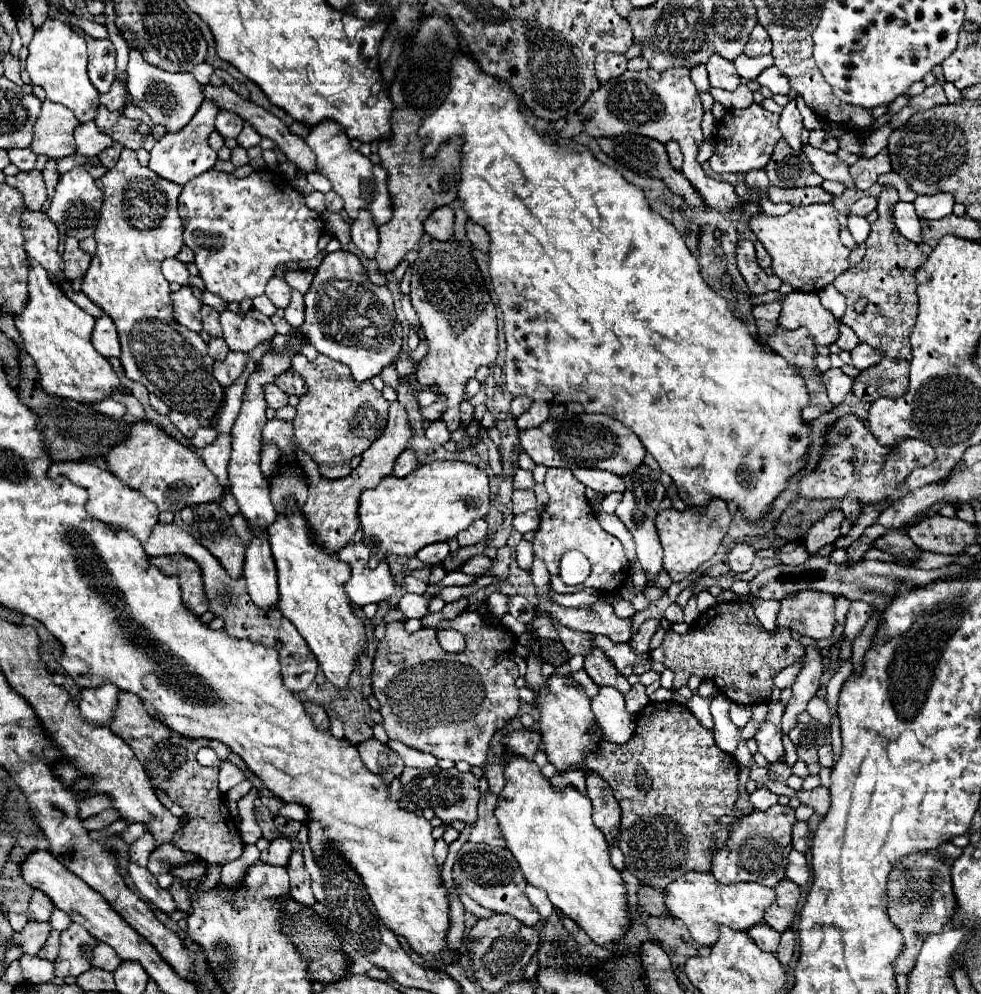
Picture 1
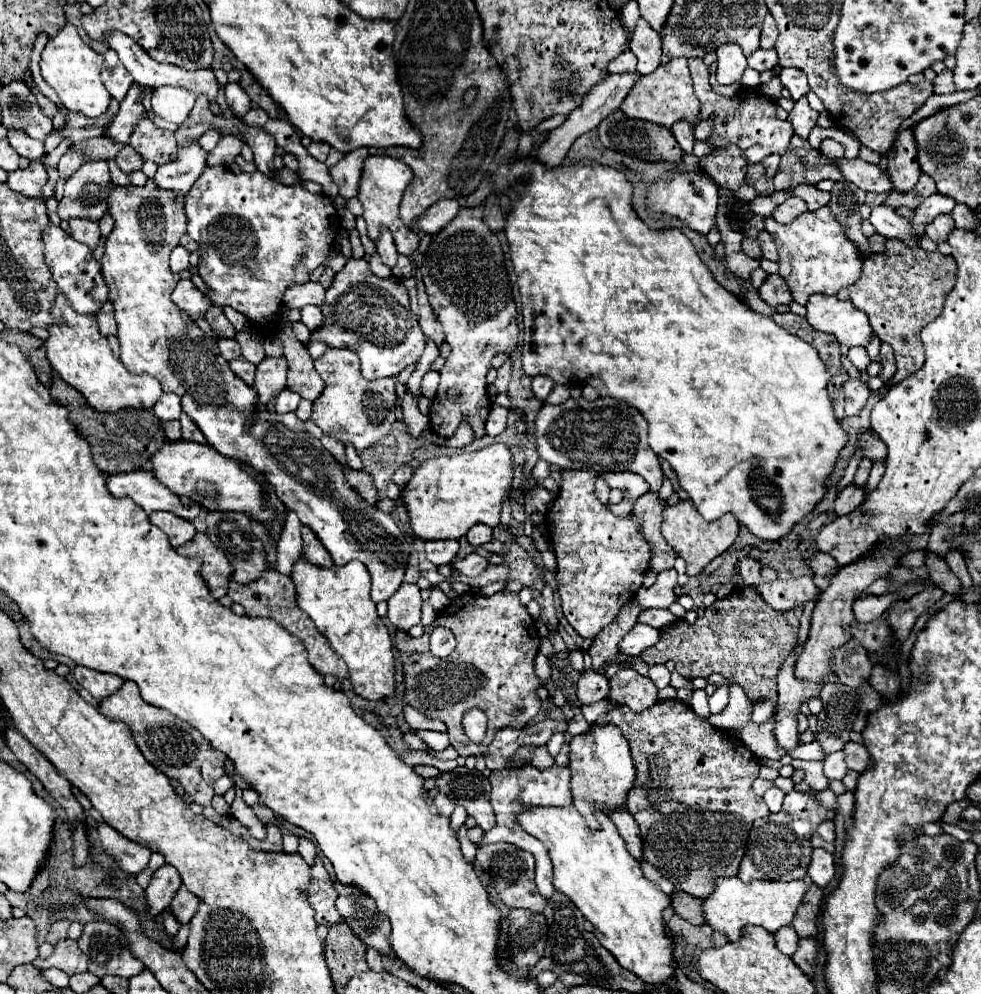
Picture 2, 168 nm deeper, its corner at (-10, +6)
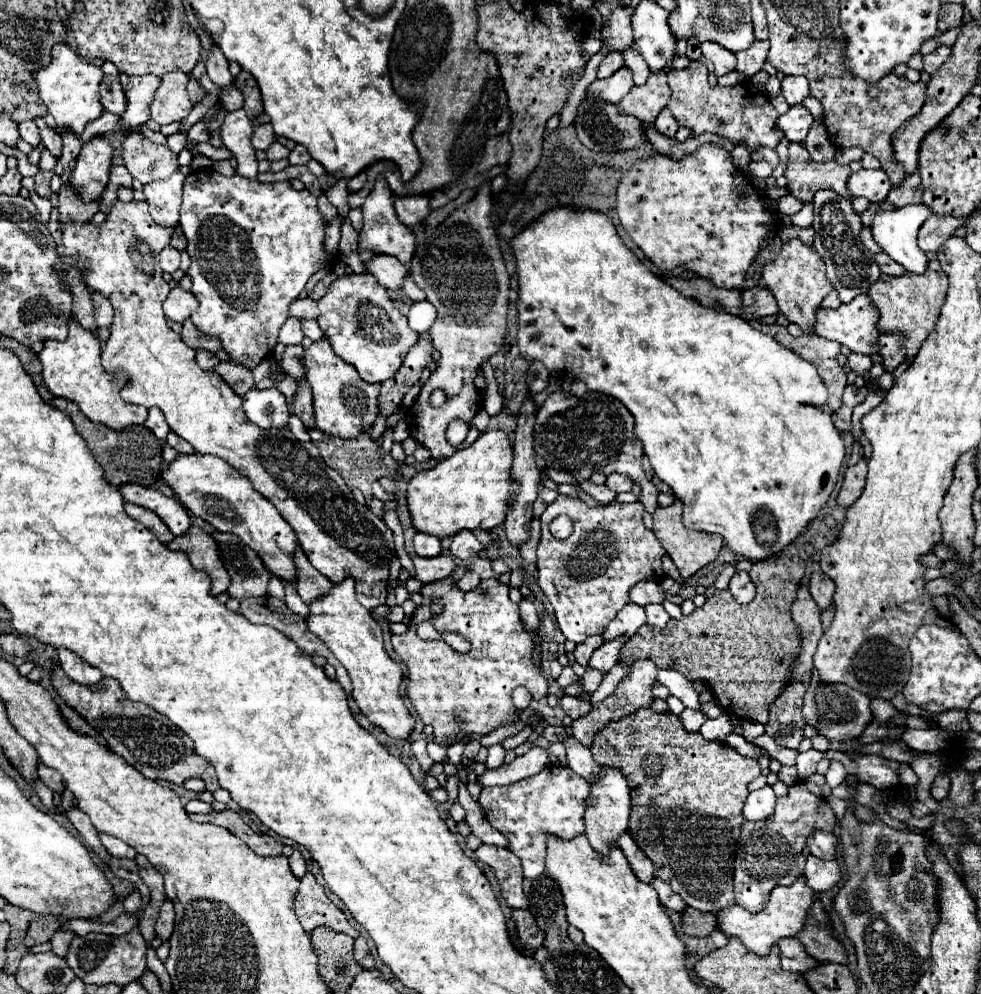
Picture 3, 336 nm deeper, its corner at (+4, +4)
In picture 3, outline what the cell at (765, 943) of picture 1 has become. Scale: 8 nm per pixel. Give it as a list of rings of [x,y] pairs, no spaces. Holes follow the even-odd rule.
[[[798,938],[792,940],[780,940],[780,952],[782,952],[782,968],[788,972],[798,972],[798,974],[806,974],[810,970],[814,970],[818,966],[818,962],[808,956],[808,952],[804,950],[804,946],[800,944]]]

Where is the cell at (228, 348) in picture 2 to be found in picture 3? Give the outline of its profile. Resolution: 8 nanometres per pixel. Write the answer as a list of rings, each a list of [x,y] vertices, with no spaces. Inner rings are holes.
[[[200,350],[200,352],[196,354],[196,362],[198,362],[198,366],[200,366],[202,370],[214,370],[214,366],[218,364],[218,358],[216,358],[212,352]]]

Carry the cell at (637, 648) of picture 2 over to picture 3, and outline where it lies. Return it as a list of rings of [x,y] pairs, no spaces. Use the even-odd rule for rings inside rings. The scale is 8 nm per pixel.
[[[612,640],[612,642],[608,642],[608,644],[602,644],[594,654],[592,654],[592,658],[590,658],[590,668],[594,668],[594,670],[600,670],[600,672],[608,672],[614,664],[616,664],[616,656],[620,654],[620,648],[622,648],[624,644],[620,644],[620,640],[616,642],[616,640]]]

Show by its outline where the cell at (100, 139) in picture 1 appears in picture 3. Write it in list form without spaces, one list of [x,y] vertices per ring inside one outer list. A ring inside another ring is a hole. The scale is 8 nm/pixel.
[[[120,74],[122,88],[128,96],[128,108],[120,116],[122,122],[132,128],[132,126],[142,126],[150,120],[150,104],[154,100],[156,88],[160,86],[162,78],[146,74],[146,76],[128,76]]]

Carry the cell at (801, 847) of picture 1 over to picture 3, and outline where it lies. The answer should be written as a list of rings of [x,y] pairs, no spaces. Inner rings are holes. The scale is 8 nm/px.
[[[816,830],[812,836],[808,836],[808,848],[810,848],[812,856],[816,856],[816,858],[834,860],[836,850],[838,850],[838,838],[824,830]]]

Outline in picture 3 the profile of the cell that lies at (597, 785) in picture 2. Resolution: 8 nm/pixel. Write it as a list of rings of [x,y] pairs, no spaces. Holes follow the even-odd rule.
[[[602,768],[600,774],[600,782],[592,786],[592,796],[588,798],[588,808],[586,808],[586,838],[590,840],[592,848],[602,854],[608,856],[610,854],[610,846],[616,844],[616,840],[628,832],[628,818],[630,818],[630,788],[626,778],[622,776],[620,770],[616,768]]]

